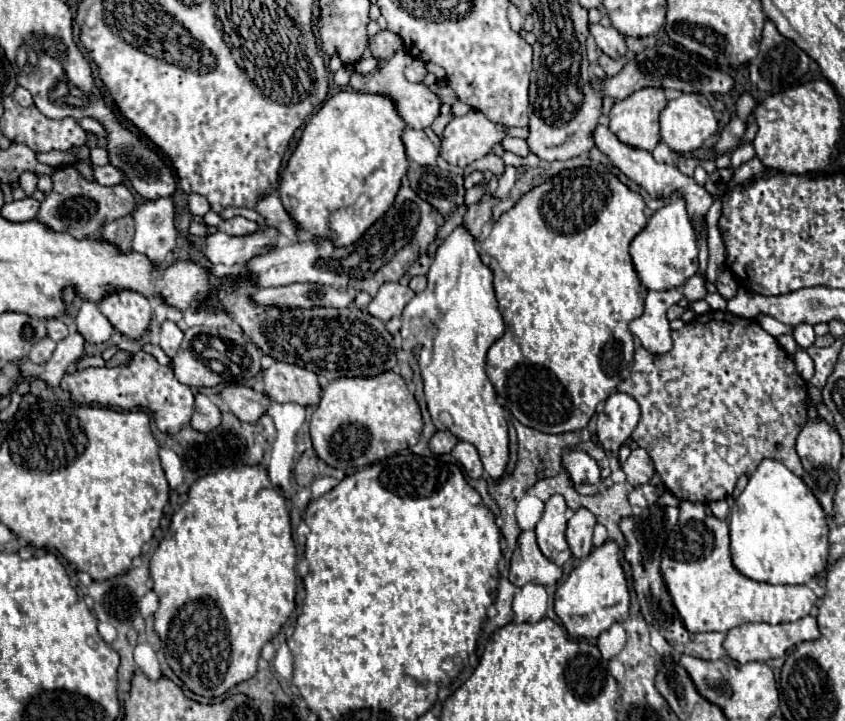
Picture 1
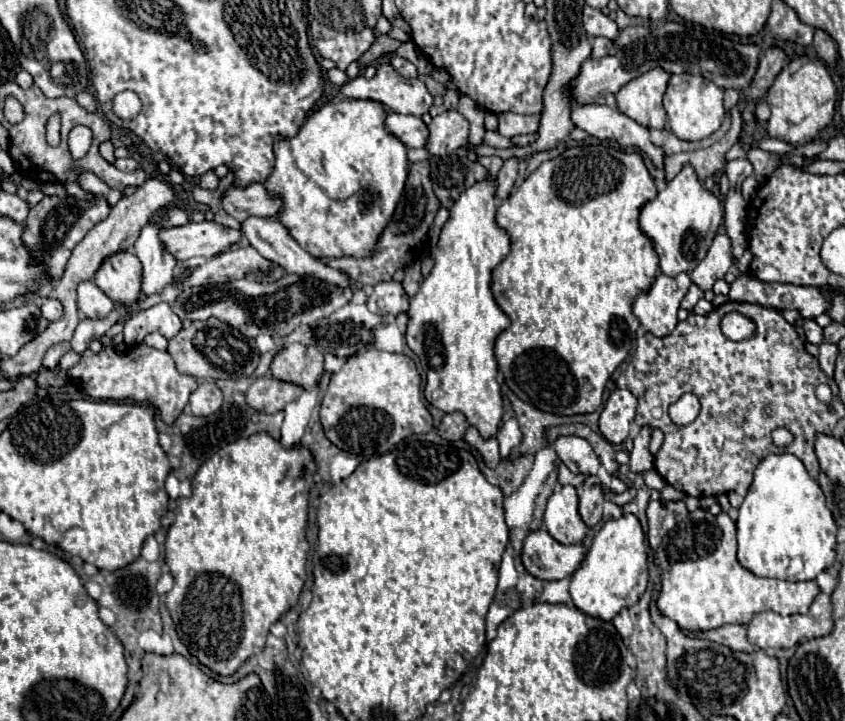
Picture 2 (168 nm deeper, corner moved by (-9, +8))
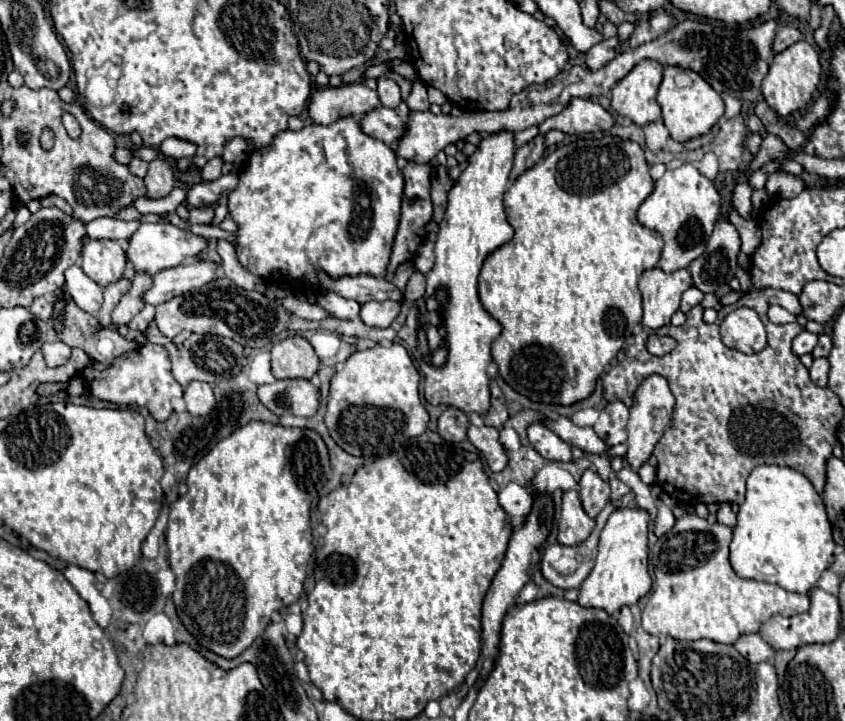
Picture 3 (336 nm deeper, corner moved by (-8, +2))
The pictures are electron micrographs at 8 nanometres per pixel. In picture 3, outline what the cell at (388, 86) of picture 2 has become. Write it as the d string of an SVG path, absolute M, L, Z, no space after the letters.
M351 83L341 87L319 89L311 97L307 113L313 123L329 125L345 115L361 119L379 105L381 101L375 89L369 89L365 83Z

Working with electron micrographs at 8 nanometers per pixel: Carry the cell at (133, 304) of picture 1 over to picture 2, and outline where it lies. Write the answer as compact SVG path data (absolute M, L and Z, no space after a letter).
M128 251L112 253L102 261L92 281L114 301L114 303L130 303L138 301L142 269L136 255Z

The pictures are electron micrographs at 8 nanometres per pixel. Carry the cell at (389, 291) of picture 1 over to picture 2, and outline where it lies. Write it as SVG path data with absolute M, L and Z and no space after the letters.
M398 281L378 283L370 297L366 299L366 305L376 315L398 315L402 311L408 311L408 295Z

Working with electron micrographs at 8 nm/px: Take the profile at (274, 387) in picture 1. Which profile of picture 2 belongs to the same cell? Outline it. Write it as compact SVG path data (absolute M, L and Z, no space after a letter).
M290 343L274 357L270 371L280 381L290 381L304 389L312 389L324 373L324 357L316 345Z

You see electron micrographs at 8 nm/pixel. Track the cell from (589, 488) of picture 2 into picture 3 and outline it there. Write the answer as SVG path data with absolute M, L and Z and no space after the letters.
M587 469L579 481L579 495L585 513L595 519L609 499L609 483L605 483L597 473Z

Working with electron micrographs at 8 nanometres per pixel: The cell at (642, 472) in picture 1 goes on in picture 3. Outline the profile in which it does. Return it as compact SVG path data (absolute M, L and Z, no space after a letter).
M651 375L643 385L639 385L627 423L627 463L633 471L639 471L639 467L647 463L653 447L663 435L661 427L655 425L661 407L673 407L673 395L661 375Z

